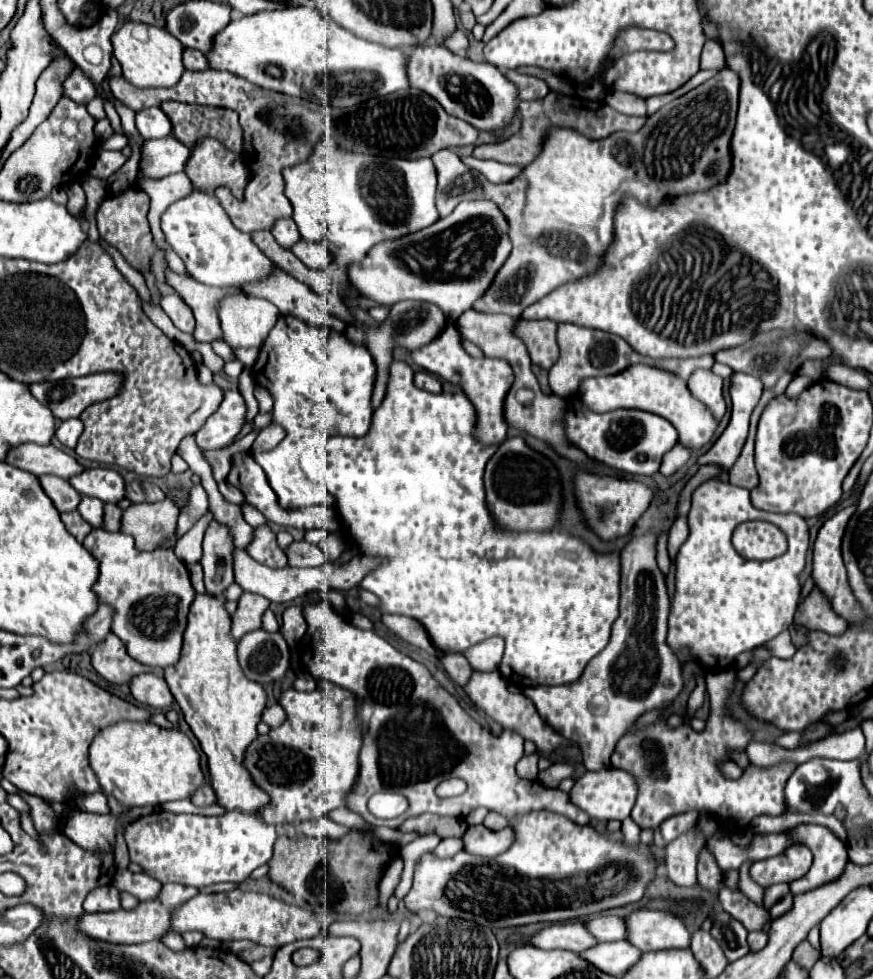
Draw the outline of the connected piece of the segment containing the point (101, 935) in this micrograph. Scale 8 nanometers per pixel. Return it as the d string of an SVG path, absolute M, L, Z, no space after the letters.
M169 883L163 885L163 893L157 901L143 901L137 909L133 911L111 911L111 913L83 913L77 919L77 931L89 939L97 939L97 941L107 941L107 943L145 943L145 941L153 941L159 939L163 933L167 933L171 929L169 923L169 913L173 907L183 905L185 901L189 901L191 897L195 897L199 893L199 889L195 887L185 887L181 883Z

